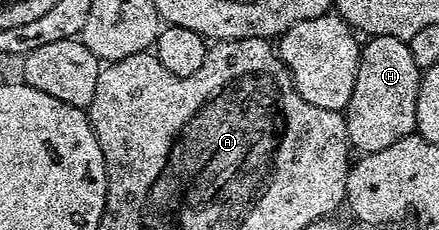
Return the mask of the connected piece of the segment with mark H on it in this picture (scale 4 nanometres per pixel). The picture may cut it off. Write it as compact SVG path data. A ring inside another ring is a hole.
M370 36L361 44L355 90L351 90L351 102L343 113L349 143L358 153L387 150L391 142L416 133L416 98L422 73L404 40Z

